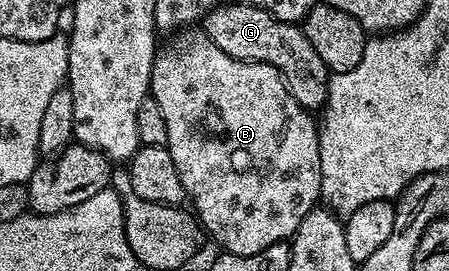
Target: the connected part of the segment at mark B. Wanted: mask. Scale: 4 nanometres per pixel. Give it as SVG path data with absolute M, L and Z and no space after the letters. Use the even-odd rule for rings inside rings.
M183 29L174 36L175 39L167 48L160 50L155 57L151 70L150 98L157 101L161 113L165 116L165 126L169 129L167 148L169 157L173 157L173 165L177 165L177 177L181 177L183 194L193 208L193 214L202 224L202 229L220 243L222 250L228 255L252 255L261 253L269 245L287 241L294 236L295 230L305 221L307 214L320 202L321 196L321 153L319 152L319 128L312 112L307 111L289 93L287 82L279 75L273 65L241 61L237 57L229 57L229 53L221 53L217 45L207 34L199 29Z

